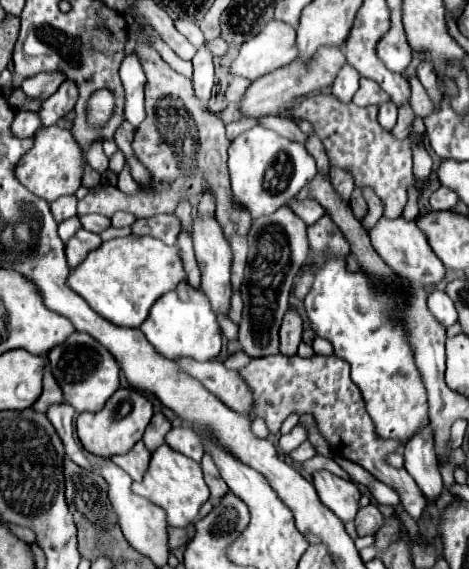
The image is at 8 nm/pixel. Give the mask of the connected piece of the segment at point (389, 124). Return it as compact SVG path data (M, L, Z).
M384 103L378 109L378 121L384 129L392 129L396 125L396 105L394 103Z

